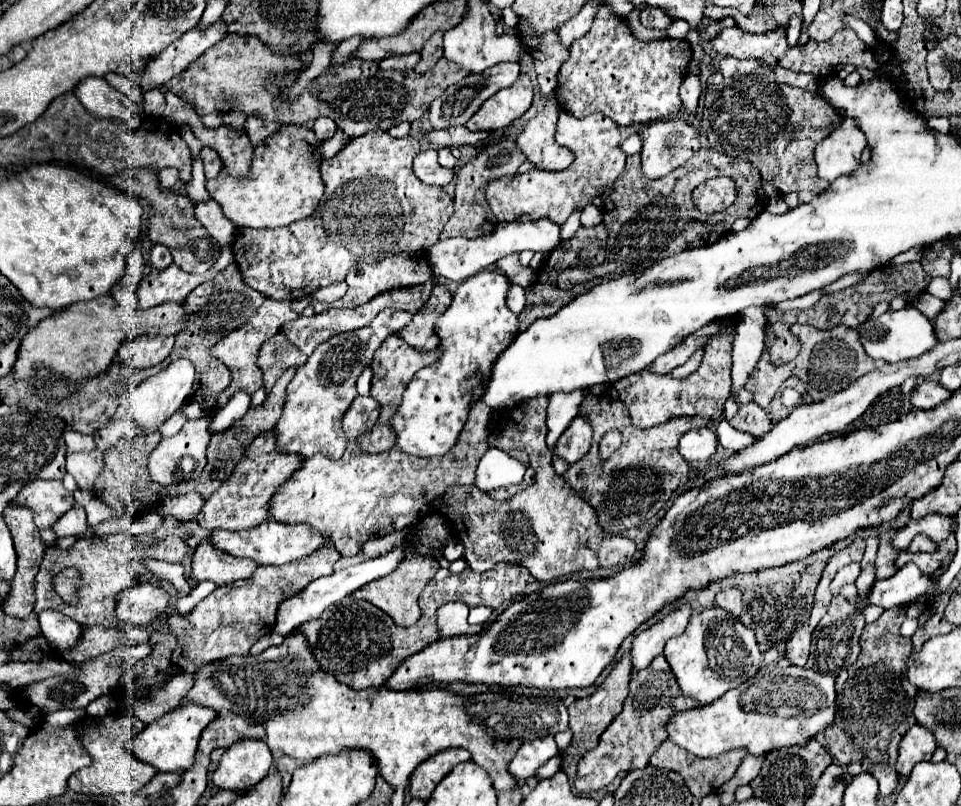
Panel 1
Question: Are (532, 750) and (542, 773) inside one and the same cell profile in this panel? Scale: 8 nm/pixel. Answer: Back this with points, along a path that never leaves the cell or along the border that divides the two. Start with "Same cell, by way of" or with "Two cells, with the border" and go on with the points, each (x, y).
Two cells, with the border (535, 776), (538, 769), (541, 766), (545, 765), (545, 763), (547, 763), (547, 761), (549, 761), (554, 756), (561, 754)

